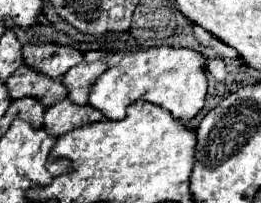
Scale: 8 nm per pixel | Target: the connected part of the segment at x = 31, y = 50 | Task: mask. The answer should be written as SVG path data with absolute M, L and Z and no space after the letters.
M27 43L23 45L23 57L27 65L53 79L63 77L71 67L83 61L83 53L79 49L57 43Z

